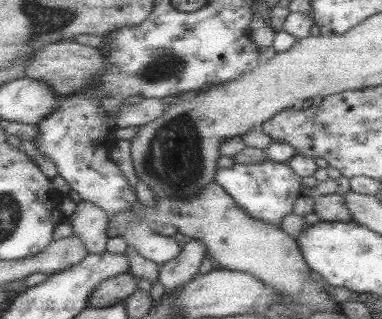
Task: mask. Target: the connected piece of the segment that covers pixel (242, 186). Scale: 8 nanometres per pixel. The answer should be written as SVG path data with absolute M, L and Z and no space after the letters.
M264 161L260 164L234 164L232 167L220 167L215 181L232 196L236 204L252 218L274 224L281 228L282 219L293 213L294 203L301 196L301 176L298 176L288 163Z

